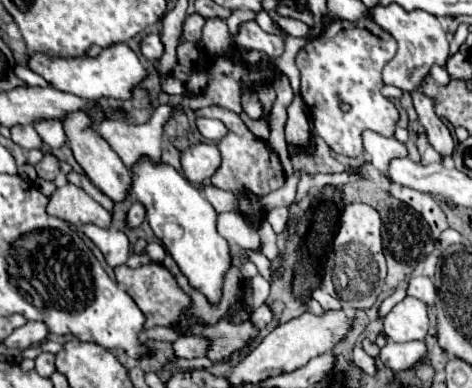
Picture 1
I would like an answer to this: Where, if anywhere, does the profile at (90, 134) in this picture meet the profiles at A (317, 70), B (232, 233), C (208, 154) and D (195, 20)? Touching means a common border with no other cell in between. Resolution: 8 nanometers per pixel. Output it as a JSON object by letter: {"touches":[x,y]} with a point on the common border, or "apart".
{"A":"apart","B":"apart","C":"apart","D":"apart"}

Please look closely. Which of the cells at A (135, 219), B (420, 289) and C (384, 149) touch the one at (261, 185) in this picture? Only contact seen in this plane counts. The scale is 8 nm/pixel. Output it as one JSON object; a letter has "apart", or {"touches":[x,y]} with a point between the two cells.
{"A":"apart","B":"apart","C":"apart"}

